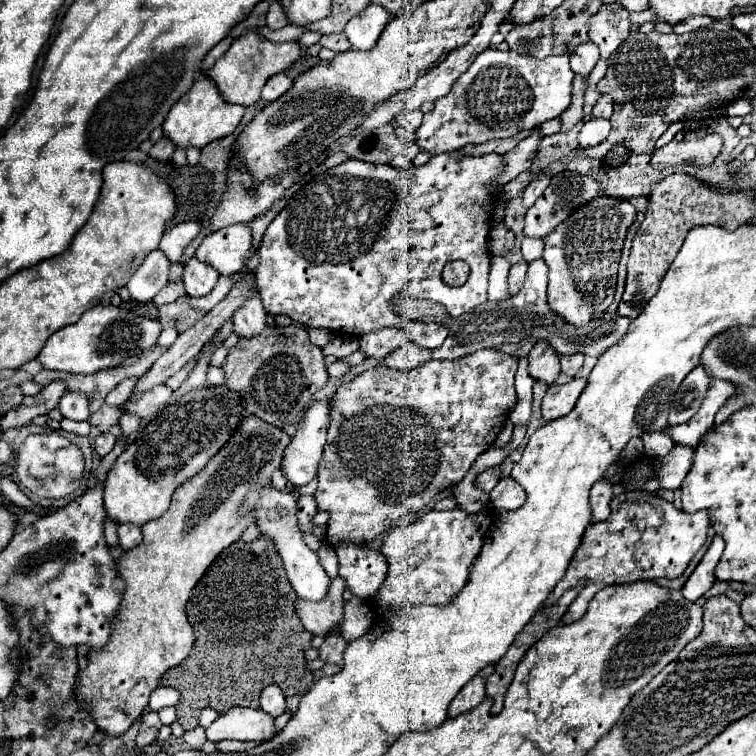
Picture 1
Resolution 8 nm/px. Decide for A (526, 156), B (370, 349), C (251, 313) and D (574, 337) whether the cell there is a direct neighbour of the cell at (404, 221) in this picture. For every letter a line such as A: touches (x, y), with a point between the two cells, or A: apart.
A: touches (504, 171)
B: touches (388, 327)
C: touches (261, 302)
D: touches (434, 347)

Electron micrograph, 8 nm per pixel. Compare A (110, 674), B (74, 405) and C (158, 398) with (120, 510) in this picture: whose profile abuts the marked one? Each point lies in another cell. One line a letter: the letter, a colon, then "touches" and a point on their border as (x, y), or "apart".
A: touches (195, 474)
B: apart
C: touches (157, 412)

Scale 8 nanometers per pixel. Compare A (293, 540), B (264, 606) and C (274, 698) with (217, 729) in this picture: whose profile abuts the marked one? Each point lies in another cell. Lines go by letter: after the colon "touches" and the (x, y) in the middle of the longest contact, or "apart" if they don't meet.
A: apart
B: touches (239, 706)
C: touches (266, 713)

